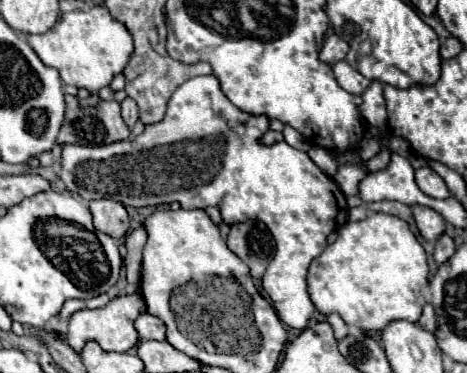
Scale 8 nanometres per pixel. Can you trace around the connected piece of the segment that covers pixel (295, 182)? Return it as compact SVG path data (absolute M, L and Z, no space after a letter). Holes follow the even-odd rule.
M208 75L208 77L194 77L190 81L186 81L184 85L180 85L174 95L170 97L170 103L168 103L168 111L166 111L166 117L156 123L156 125L148 125L138 137L134 137L132 141L118 141L118 143L110 143L110 145L100 145L100 147L86 147L86 145L66 145L64 151L62 151L62 171L60 171L60 179L62 183L66 185L66 189L70 193L78 193L80 197L84 199L106 199L110 197L112 201L118 201L122 205L130 205L130 207L146 207L146 205L164 205L164 203L172 203L172 201L178 201L182 205L182 209L204 209L208 205L212 207L218 207L220 213L222 213L222 219L224 223L232 225L232 223L240 223L240 221L248 221L248 219L258 219L262 223L266 223L266 227L270 229L270 233L274 235L276 239L276 245L278 245L278 259L272 261L272 267L266 269L266 273L262 275L262 287L266 291L266 295L272 299L280 319L294 327L294 329L306 329L308 325L308 319L310 315L314 313L314 305L310 301L310 295L308 295L308 285L306 285L306 273L308 273L308 265L314 257L318 257L324 247L328 245L328 235L332 231L336 231L340 225L344 225L348 221L348 205L346 205L346 197L342 195L340 187L336 185L334 179L330 179L328 175L324 175L320 171L320 167L316 167L316 163L308 157L308 153L304 151L298 151L286 143L274 143L274 145L262 145L258 139L262 137L262 133L268 129L268 117L260 115L260 117L254 117L254 115L248 115L248 113L242 113L238 111L234 105L230 109L230 101L228 97L222 93L220 89L220 83L214 75ZM232 111L232 129L228 127L228 123L224 121L224 115L230 115Z

